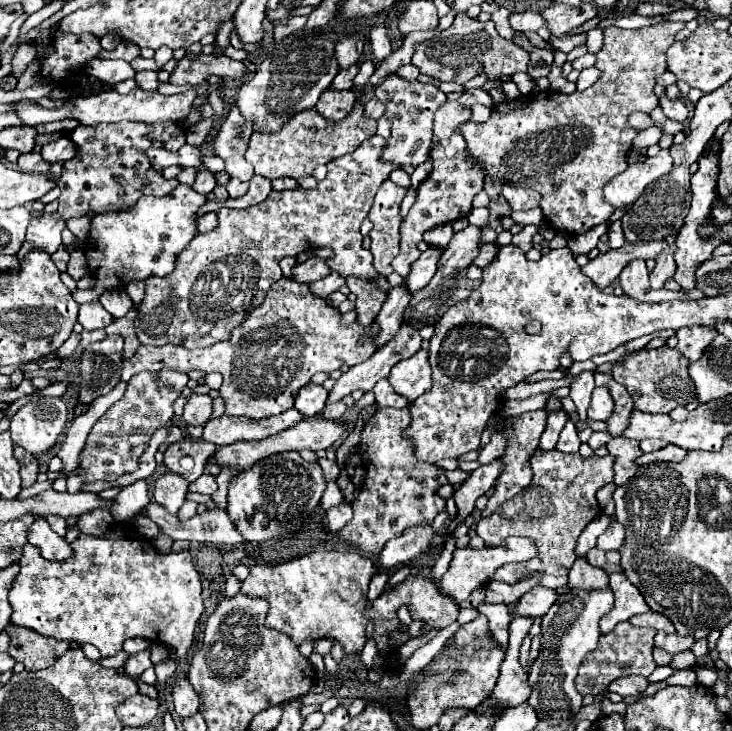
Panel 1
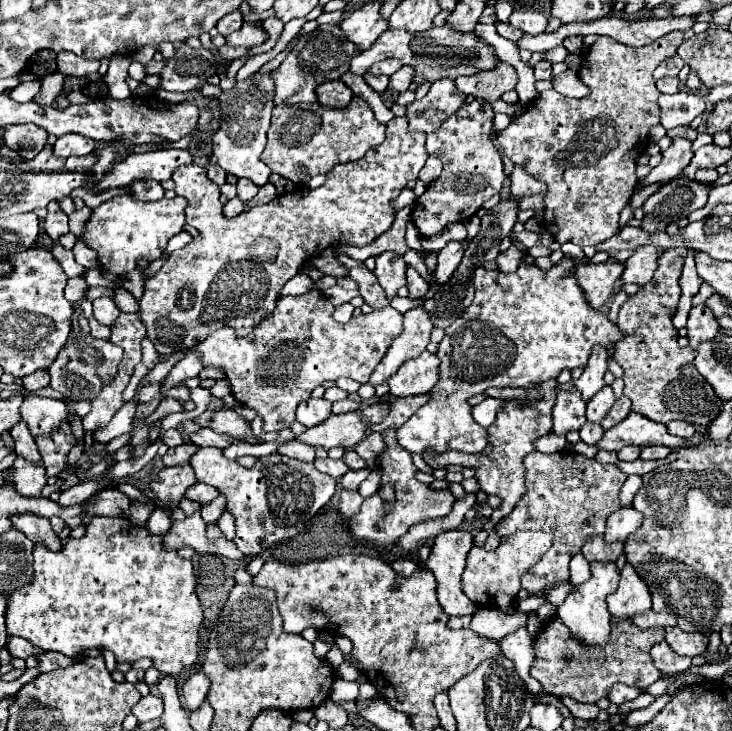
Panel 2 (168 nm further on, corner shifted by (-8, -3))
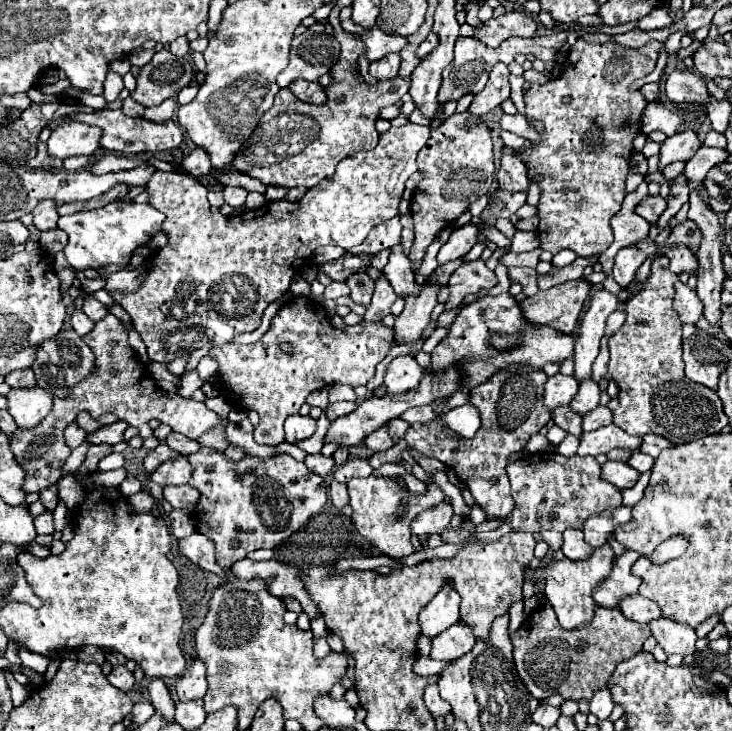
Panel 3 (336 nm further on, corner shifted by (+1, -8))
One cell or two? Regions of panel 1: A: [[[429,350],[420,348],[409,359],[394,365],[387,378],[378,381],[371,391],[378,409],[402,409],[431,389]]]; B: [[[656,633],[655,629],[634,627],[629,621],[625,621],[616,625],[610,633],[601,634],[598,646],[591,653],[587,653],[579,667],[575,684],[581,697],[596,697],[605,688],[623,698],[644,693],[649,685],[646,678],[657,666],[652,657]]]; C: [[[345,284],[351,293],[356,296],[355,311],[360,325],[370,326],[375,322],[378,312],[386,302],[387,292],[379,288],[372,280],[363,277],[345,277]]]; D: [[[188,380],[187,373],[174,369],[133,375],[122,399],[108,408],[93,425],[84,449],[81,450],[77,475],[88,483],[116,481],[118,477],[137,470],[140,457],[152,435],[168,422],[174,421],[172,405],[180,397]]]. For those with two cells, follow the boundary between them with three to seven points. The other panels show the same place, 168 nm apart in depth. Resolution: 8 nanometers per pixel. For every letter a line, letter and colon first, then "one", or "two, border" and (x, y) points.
A: two, border (387, 378), (388, 383), (409, 402)
B: two, border (646, 677), (631, 674), (615, 678), (606, 687)
C: one
D: one

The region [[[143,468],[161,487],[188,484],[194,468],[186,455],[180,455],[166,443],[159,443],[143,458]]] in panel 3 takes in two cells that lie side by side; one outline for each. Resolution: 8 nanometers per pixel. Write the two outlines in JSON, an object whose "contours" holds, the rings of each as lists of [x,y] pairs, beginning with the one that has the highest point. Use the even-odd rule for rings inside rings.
{"contours":[[[[159,443],[155,449],[150,450],[148,455],[143,458],[143,468],[147,471],[148,475],[154,473],[155,470],[165,463],[167,460],[171,460],[173,457],[177,457],[180,453],[171,449],[166,443]]],[[[178,455],[165,461],[162,465],[150,473],[151,479],[161,487],[167,485],[185,485],[188,484],[194,468],[186,455]]]]}

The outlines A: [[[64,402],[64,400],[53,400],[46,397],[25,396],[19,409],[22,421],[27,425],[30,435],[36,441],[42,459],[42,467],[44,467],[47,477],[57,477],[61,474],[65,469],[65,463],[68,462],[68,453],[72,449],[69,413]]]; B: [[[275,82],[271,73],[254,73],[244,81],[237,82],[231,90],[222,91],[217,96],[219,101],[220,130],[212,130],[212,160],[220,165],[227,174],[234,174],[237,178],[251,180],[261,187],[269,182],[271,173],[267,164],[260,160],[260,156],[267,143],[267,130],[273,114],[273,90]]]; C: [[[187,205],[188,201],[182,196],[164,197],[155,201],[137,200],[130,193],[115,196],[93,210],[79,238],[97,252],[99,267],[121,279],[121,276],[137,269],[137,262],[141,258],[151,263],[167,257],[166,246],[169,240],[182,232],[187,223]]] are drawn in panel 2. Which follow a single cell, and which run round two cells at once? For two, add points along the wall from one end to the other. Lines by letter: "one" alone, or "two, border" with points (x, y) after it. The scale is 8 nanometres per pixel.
A: two, border (67, 421), (64, 421), (50, 435), (37, 435), (34, 438)
B: one
C: one

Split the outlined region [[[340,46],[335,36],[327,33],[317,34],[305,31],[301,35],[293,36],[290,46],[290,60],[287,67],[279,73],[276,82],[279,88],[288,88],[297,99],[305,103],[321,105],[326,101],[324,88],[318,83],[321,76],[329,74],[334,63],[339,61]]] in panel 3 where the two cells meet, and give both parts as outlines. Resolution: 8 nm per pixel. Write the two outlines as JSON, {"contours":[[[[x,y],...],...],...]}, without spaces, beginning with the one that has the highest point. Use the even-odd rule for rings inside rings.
{"contours":[[[[305,31],[293,36],[290,60],[279,73],[276,82],[279,88],[288,88],[292,81],[300,79],[317,81],[329,74],[334,63],[339,61],[340,46],[335,36]]],[[[300,79],[292,81],[288,85],[289,91],[301,101],[305,103],[321,105],[326,101],[324,88],[318,81]]]]}

